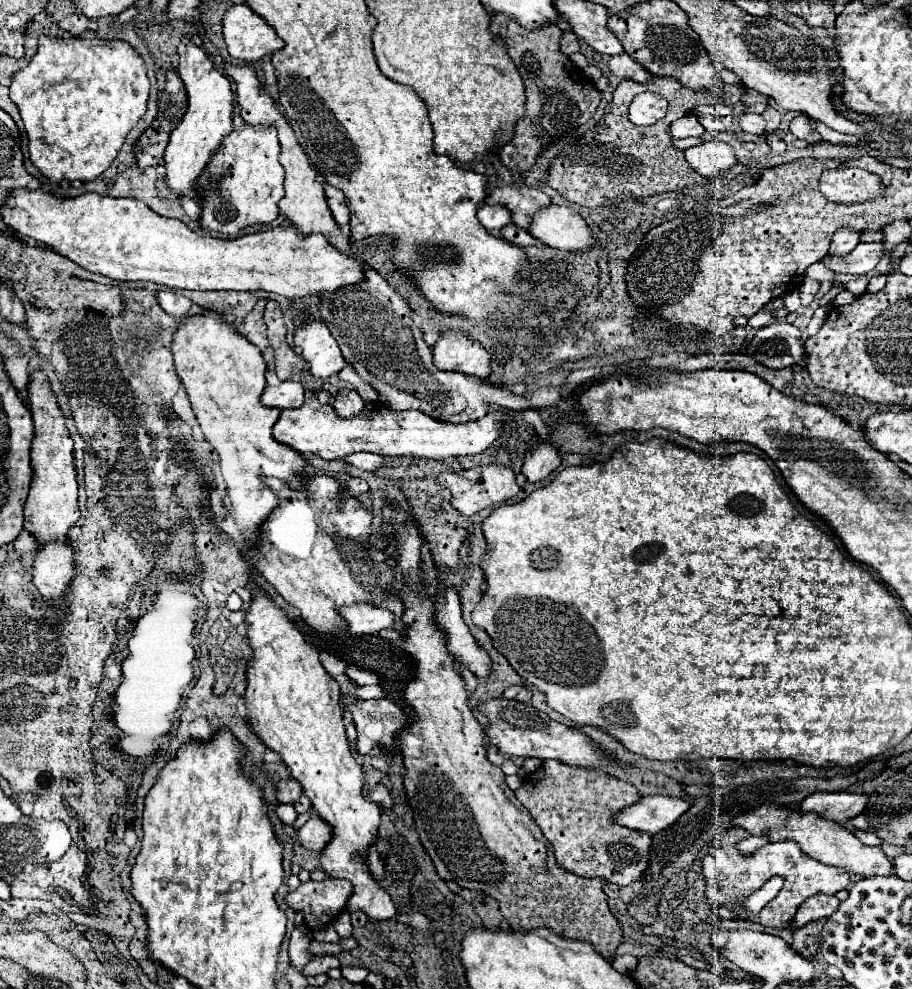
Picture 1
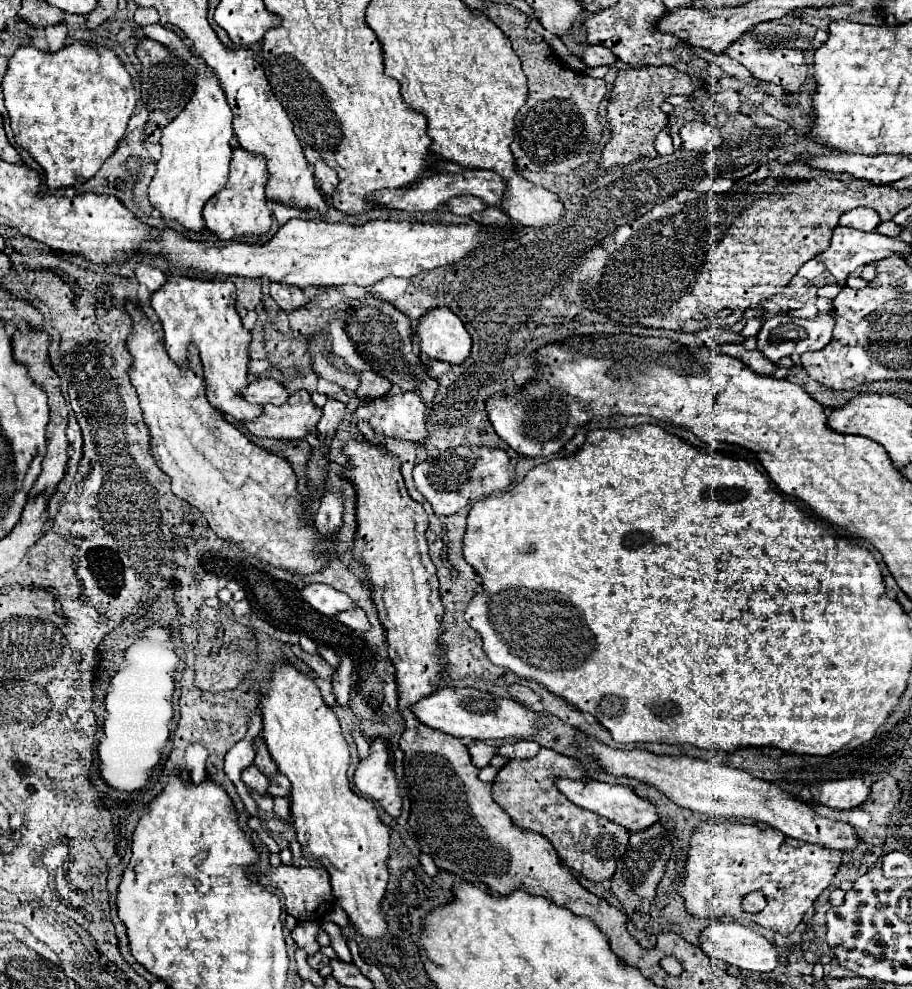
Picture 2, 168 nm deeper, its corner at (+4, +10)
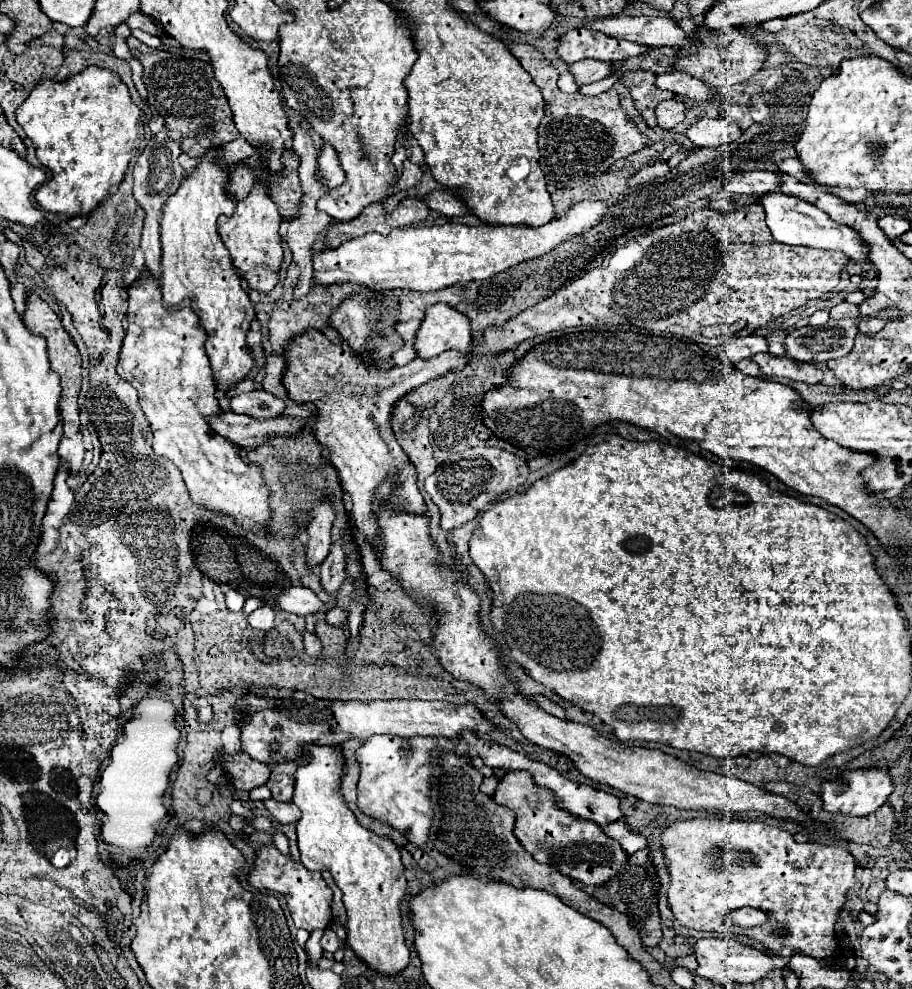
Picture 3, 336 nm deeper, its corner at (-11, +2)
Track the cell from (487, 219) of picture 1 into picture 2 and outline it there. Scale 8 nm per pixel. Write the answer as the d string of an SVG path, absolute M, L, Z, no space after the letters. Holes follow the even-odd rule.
M455 196L447 202L449 210L459 216L471 216L473 212L481 212L485 208L485 202L477 200L475 196Z

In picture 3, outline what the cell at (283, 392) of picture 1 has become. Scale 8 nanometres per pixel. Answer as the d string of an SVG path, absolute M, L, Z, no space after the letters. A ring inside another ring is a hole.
M252 390L246 394L234 396L230 398L230 406L232 406L232 412L250 414L256 418L276 418L276 416L282 416L286 408L284 400L276 398L266 390Z

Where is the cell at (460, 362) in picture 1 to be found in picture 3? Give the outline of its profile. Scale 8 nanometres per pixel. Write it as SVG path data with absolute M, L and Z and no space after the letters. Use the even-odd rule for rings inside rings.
M448 304L430 306L416 336L416 352L424 360L440 356L440 352L446 350L456 350L464 354L472 346L468 316L450 308Z

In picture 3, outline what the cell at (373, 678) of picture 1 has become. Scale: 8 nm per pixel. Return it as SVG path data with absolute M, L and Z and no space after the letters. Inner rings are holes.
M304 632L304 648L308 656L322 656L322 642L310 632Z

